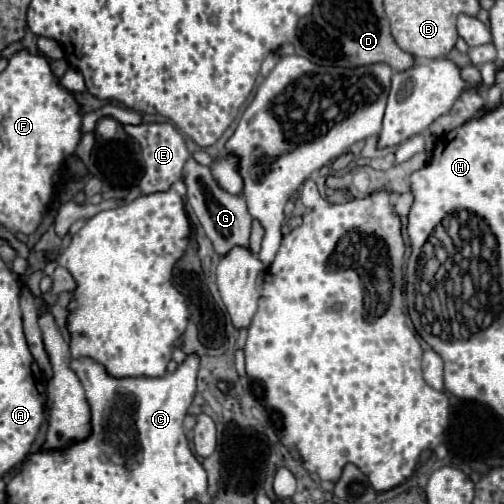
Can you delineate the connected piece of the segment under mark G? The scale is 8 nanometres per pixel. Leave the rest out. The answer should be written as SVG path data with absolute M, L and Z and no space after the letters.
M193 158L187 160L185 172L183 172L185 184L187 184L187 202L191 204L195 216L199 218L207 238L213 242L213 248L219 256L229 254L235 246L247 246L249 248L249 236L251 236L251 214L247 210L247 204L243 196L227 194L217 186L217 182L211 176L209 166L197 164Z

